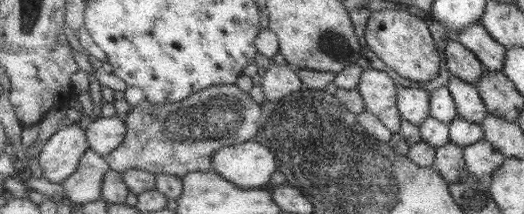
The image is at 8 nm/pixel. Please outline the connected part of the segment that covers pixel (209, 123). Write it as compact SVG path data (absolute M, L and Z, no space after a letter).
M236 84L215 85L201 88L197 93L183 101L170 104L152 104L147 99L139 106L132 107L125 119L127 133L123 142L111 153L105 156L111 170L125 172L127 169L142 169L157 175L168 173L172 176L183 177L194 171L209 171L213 169L211 156L217 148L233 146L247 140L255 139L261 126L261 104L255 102L251 95L241 90Z

